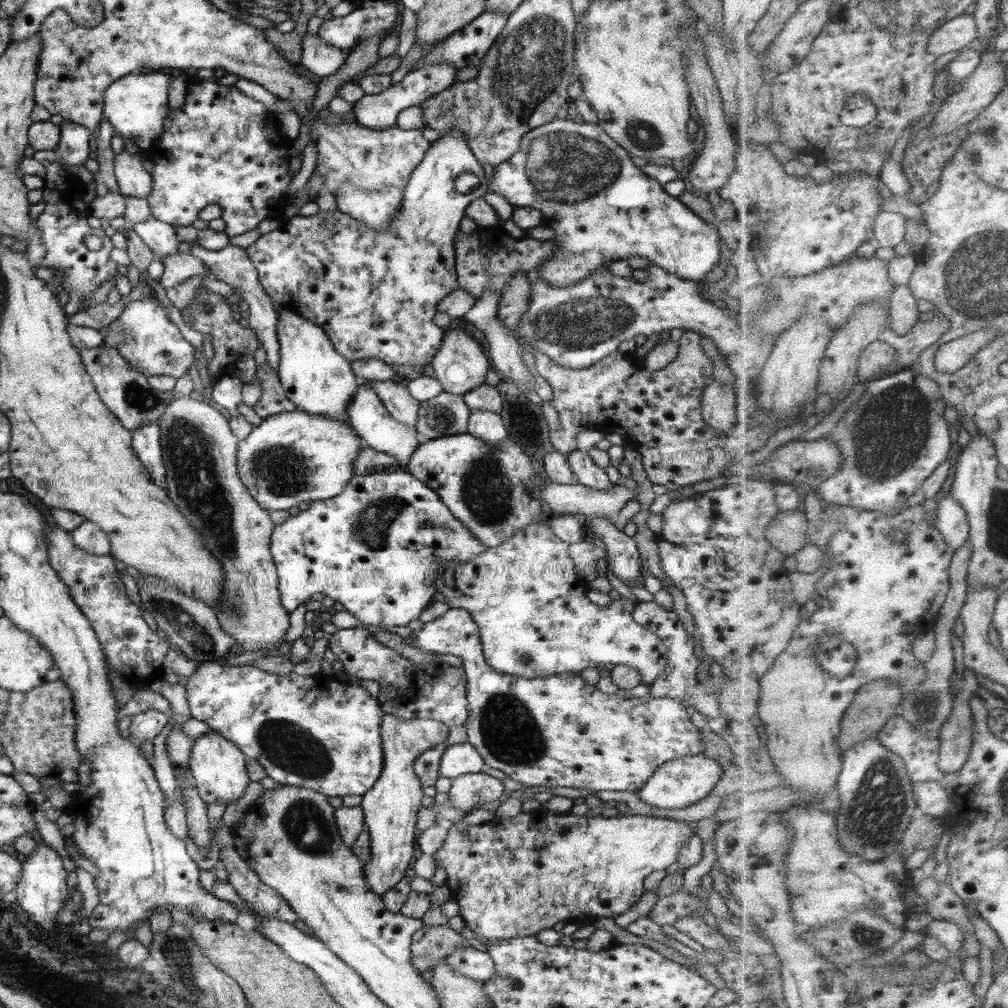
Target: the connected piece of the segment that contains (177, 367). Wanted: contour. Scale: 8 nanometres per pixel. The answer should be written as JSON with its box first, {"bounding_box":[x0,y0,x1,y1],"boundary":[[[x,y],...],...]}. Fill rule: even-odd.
{"bounding_box":[104,292,196,379],"boundary":[[[155,292],[144,300],[129,302],[121,315],[106,327],[104,336],[104,345],[116,348],[118,354],[144,376],[164,374],[179,379],[188,373],[188,368],[196,360],[196,348],[182,337],[178,326],[168,318]]]}

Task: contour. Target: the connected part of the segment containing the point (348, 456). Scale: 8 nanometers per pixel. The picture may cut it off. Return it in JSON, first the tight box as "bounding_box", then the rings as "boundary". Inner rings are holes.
{"bounding_box":[237,409,361,510],"boundary":[[[296,409],[263,419],[252,432],[239,441],[237,446],[237,469],[256,502],[266,510],[288,510],[302,502],[314,502],[334,498],[344,492],[354,472],[354,461],[361,450],[359,436],[348,424],[336,419],[318,416]]]}

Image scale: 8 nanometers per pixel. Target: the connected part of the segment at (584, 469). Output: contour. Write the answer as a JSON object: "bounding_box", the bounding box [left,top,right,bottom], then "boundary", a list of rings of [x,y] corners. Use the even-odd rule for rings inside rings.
{"bounding_box":[566,448,614,491],"boundary":[[[576,448],[566,455],[578,483],[601,491],[609,491],[612,488],[614,484],[609,479],[609,474],[604,468],[596,466],[593,458],[586,451]]]}

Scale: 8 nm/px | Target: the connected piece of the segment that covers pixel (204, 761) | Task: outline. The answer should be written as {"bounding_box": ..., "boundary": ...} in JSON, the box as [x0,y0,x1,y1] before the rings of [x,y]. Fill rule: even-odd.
{"bounding_box":[187,731,251,802],"boundary":[[[209,731],[195,738],[187,762],[189,774],[194,778],[200,796],[207,802],[229,802],[241,797],[251,781],[245,765],[247,756],[220,733]]]}

